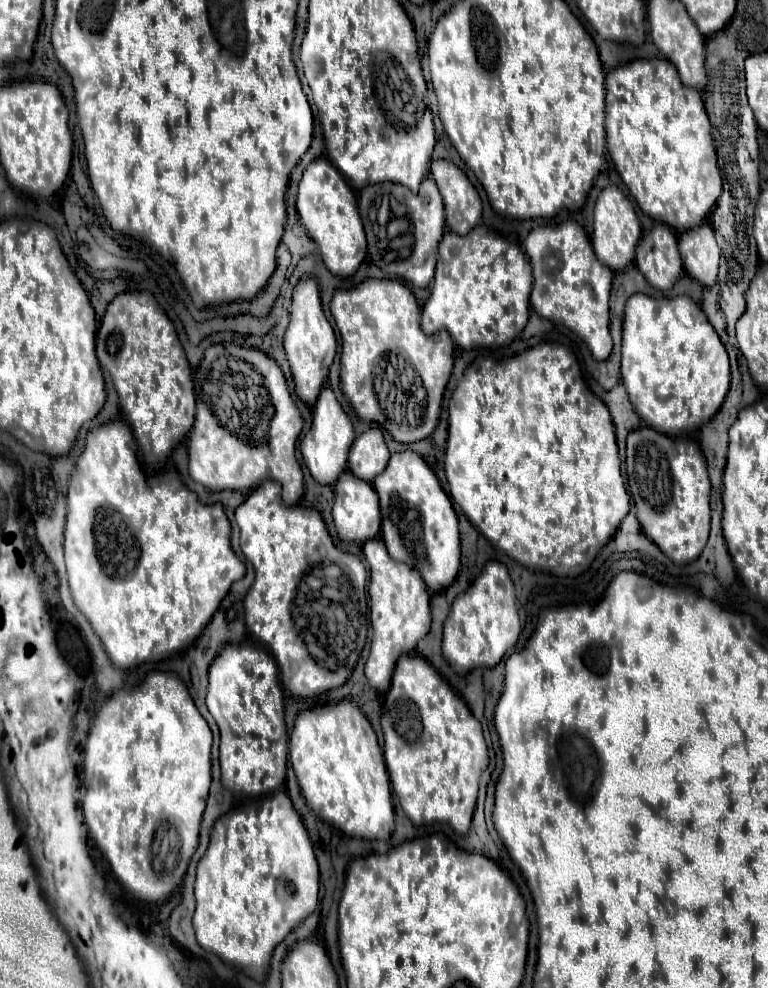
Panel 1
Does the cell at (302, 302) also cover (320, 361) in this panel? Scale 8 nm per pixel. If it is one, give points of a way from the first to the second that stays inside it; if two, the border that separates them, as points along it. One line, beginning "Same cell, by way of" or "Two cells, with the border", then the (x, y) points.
Same cell, by way of (310, 315), (322, 351)

